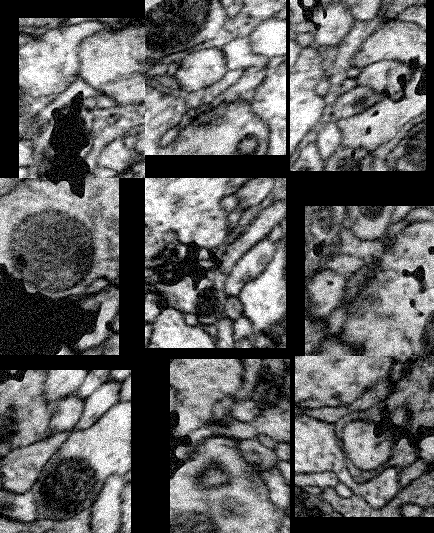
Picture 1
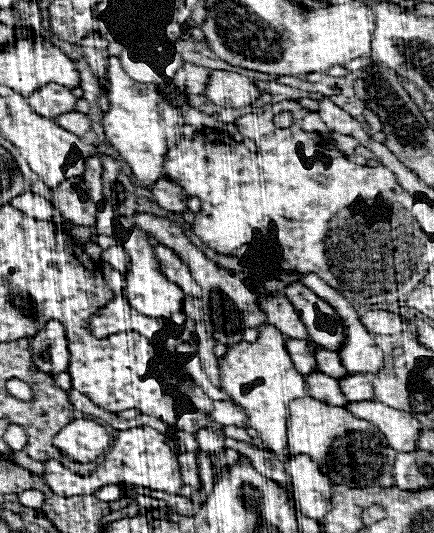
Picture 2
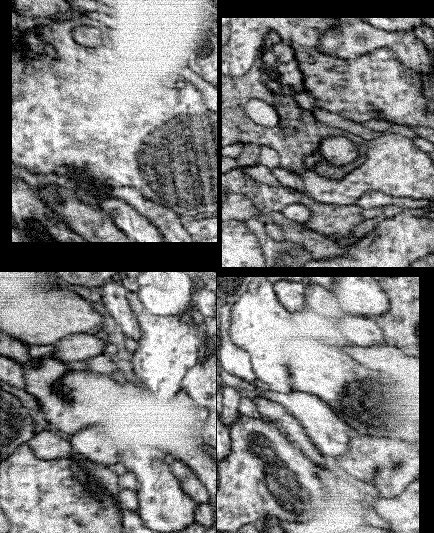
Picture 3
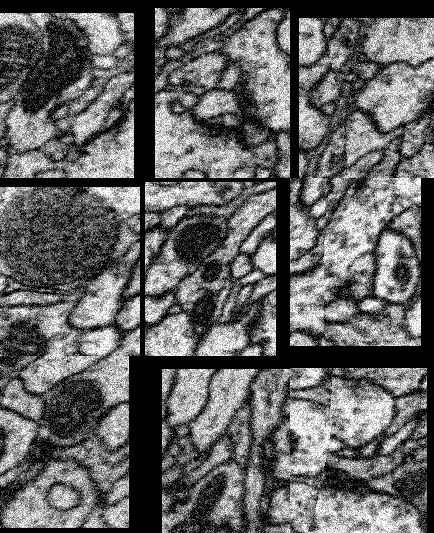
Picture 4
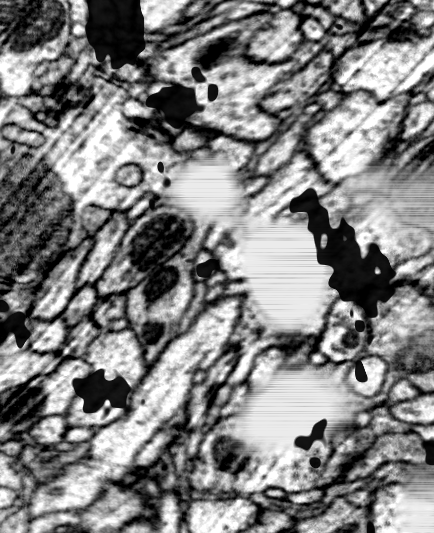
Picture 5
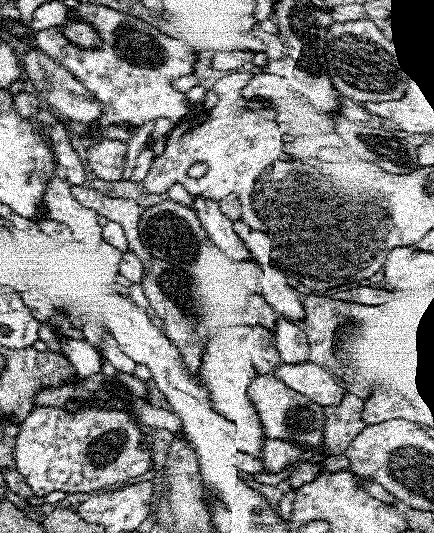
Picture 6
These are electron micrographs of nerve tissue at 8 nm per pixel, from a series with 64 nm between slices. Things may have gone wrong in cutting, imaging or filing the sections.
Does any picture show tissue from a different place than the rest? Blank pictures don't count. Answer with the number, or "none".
none

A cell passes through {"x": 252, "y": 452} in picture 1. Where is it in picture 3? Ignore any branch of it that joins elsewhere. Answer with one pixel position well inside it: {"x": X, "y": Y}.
{"x": 246, "y": 408}

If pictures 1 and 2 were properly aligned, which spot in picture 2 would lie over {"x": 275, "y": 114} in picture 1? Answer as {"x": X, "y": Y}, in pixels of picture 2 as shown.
{"x": 150, "y": 143}

